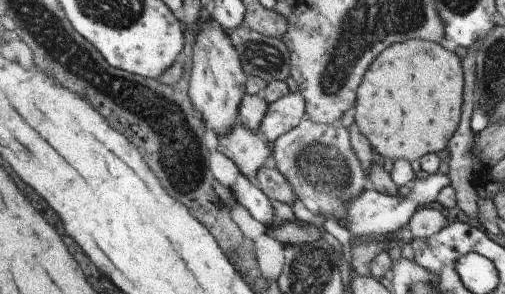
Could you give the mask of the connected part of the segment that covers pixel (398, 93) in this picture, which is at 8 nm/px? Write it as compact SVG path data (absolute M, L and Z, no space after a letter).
M421 39L395 43L391 49L383 51L383 55L379 55L379 61L371 65L371 73L367 73L359 86L354 107L357 127L371 142L379 158L408 159L410 162L421 160L427 154L448 148L451 138L458 132L462 123L463 89L465 73L457 53L447 51L439 43Z

